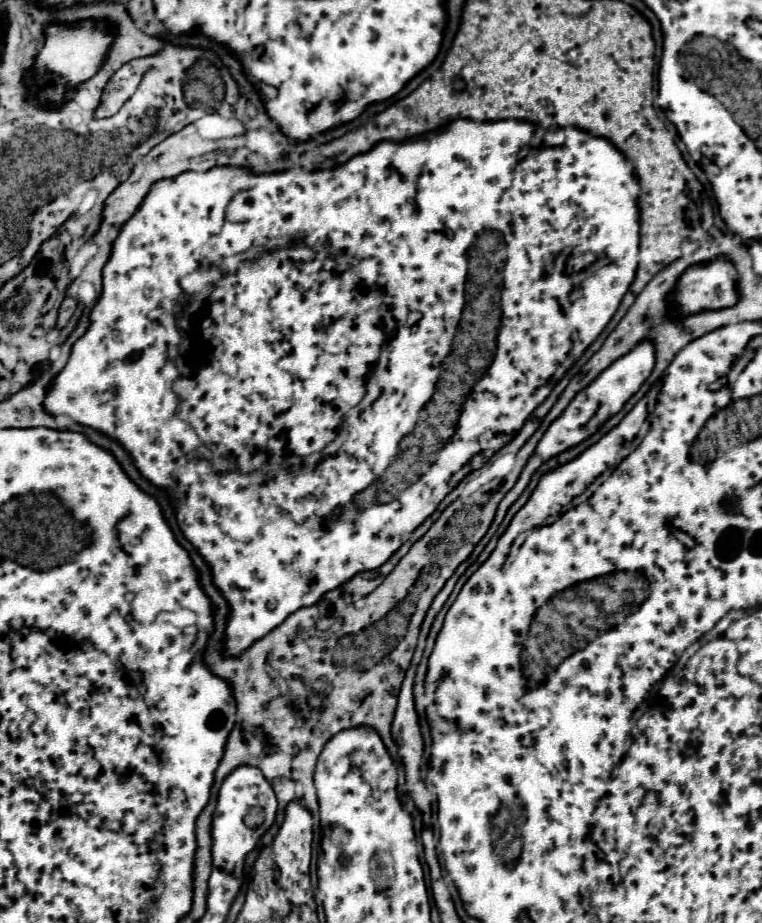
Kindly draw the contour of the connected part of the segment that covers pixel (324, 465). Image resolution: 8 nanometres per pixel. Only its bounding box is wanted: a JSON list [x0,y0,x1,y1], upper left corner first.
[43,117,641,657]

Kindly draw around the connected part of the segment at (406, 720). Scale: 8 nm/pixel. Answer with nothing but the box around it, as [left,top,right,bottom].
[393,581,453,827]

